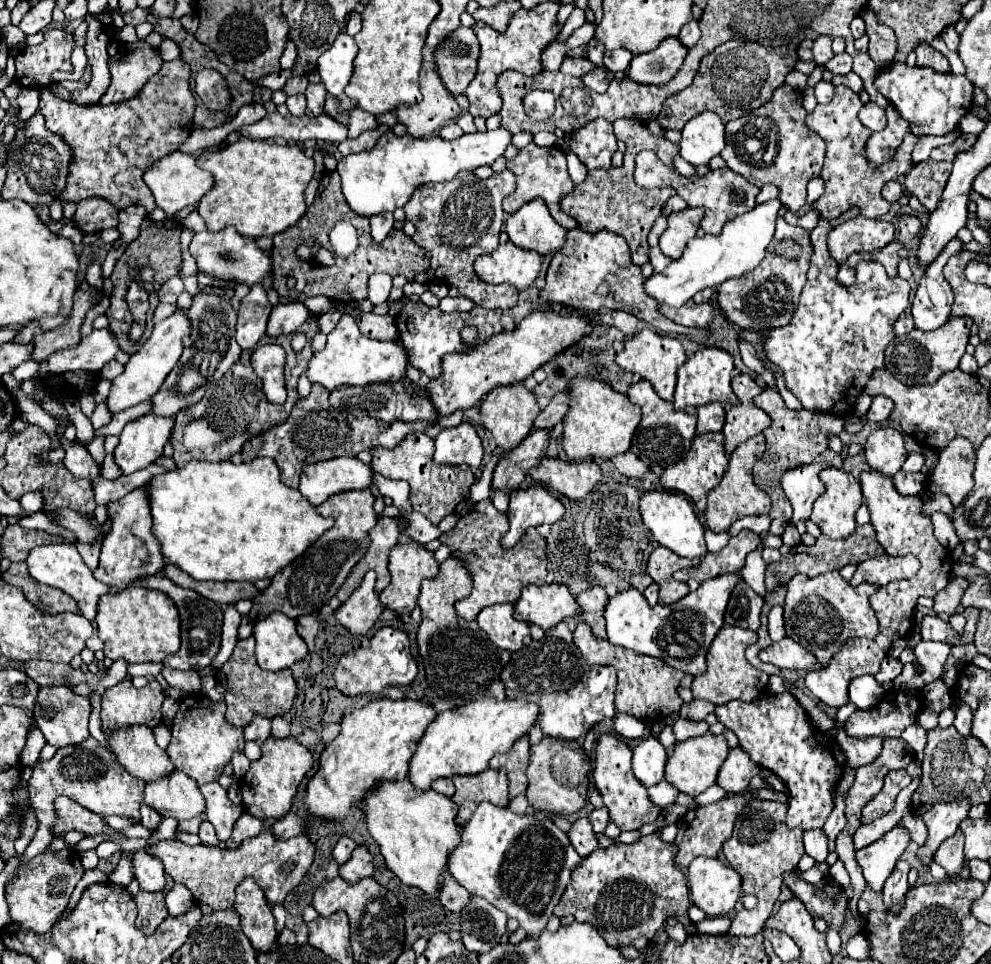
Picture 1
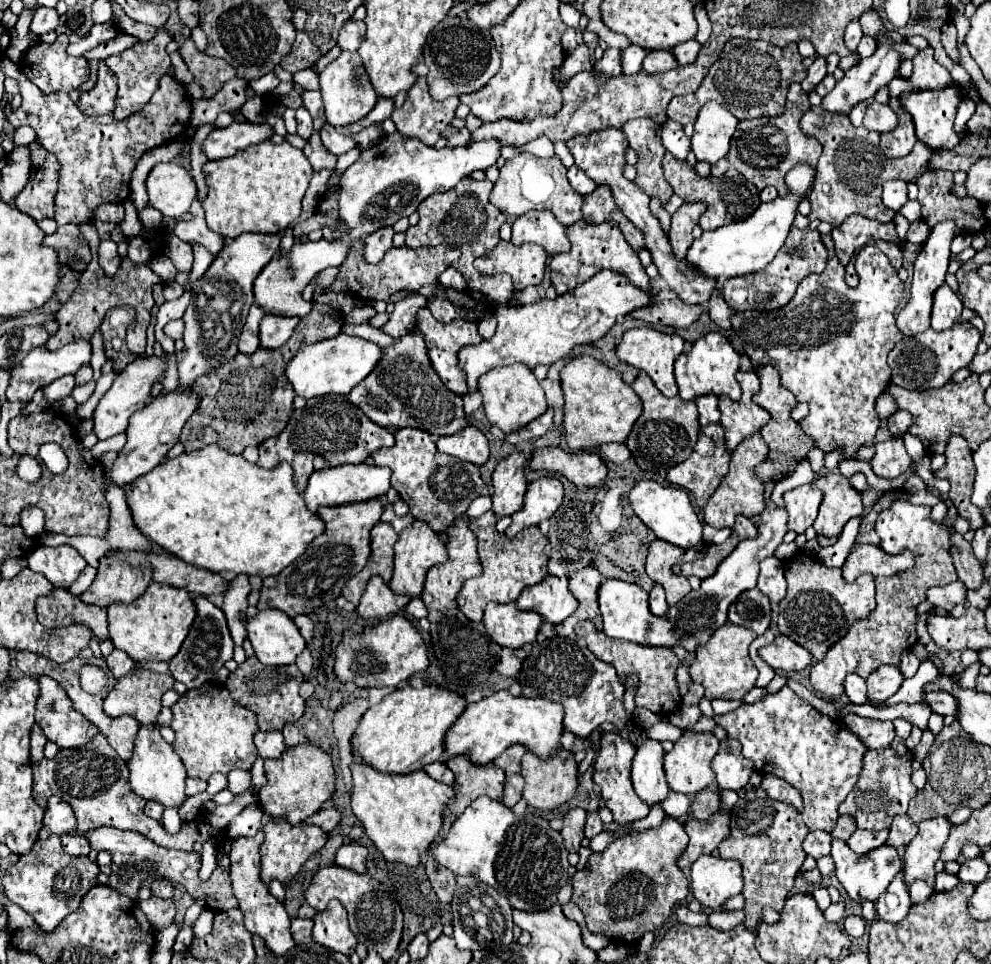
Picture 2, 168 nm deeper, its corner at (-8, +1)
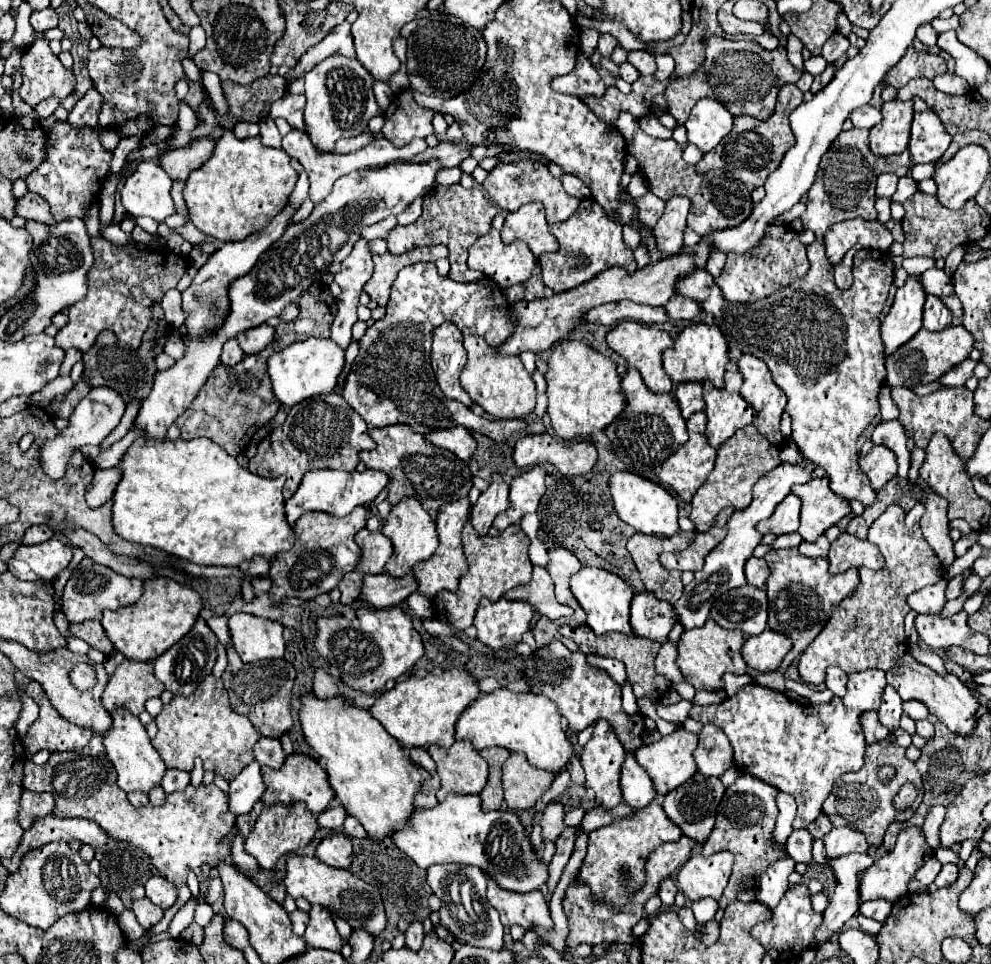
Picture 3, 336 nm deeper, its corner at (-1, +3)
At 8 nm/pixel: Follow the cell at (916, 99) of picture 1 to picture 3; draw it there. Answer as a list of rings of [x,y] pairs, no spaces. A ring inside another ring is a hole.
[[[915,100],[915,120],[911,128],[909,152],[913,164],[935,164],[951,144],[951,136],[933,110],[923,100]]]

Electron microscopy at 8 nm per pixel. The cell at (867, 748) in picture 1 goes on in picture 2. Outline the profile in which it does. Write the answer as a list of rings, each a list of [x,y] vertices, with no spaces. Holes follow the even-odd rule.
[[[846,714],[842,718],[842,724],[854,732],[868,750],[880,750],[888,748],[894,740],[894,726],[892,722],[880,722],[870,718],[860,718],[856,714]]]

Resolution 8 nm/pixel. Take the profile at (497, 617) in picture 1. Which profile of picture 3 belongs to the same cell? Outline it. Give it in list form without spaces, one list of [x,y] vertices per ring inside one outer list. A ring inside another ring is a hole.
[[[483,598],[473,624],[477,628],[477,640],[491,650],[501,650],[521,642],[523,632],[529,630],[531,618],[533,608],[523,600],[499,598],[497,602],[489,602]]]

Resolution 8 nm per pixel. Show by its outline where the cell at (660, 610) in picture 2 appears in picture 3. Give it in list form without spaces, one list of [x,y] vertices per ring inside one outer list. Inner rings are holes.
[[[649,592],[633,596],[629,620],[631,620],[631,630],[637,636],[653,638],[659,644],[663,644],[667,640],[669,630],[677,622],[673,606],[667,602],[659,602]]]

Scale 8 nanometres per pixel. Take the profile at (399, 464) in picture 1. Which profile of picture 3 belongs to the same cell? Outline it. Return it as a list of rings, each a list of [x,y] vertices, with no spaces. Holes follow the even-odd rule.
[[[407,424],[371,428],[371,438],[377,444],[375,450],[363,450],[359,452],[359,458],[361,462],[365,462],[367,468],[377,468],[393,476],[393,482],[387,486],[387,500],[391,504],[397,504],[403,496],[411,496],[417,498],[423,504],[423,508],[435,518],[441,504],[469,494],[473,482],[467,462],[459,460],[443,448],[427,444],[427,440],[421,434],[415,434]]]

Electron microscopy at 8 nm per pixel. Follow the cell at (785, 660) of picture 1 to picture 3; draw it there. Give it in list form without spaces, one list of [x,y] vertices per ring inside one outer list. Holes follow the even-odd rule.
[[[767,628],[759,636],[751,636],[745,640],[741,648],[741,656],[751,670],[757,672],[773,672],[779,668],[783,656],[791,650],[791,640],[771,628]]]

